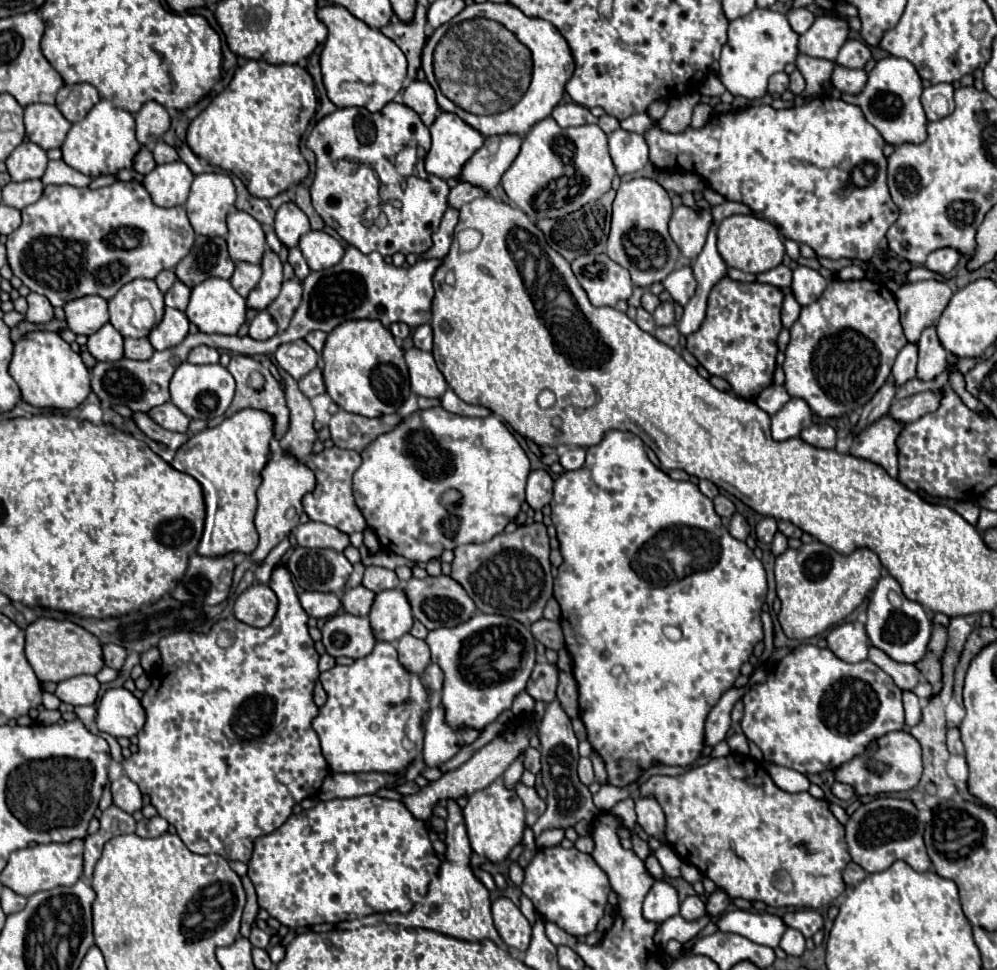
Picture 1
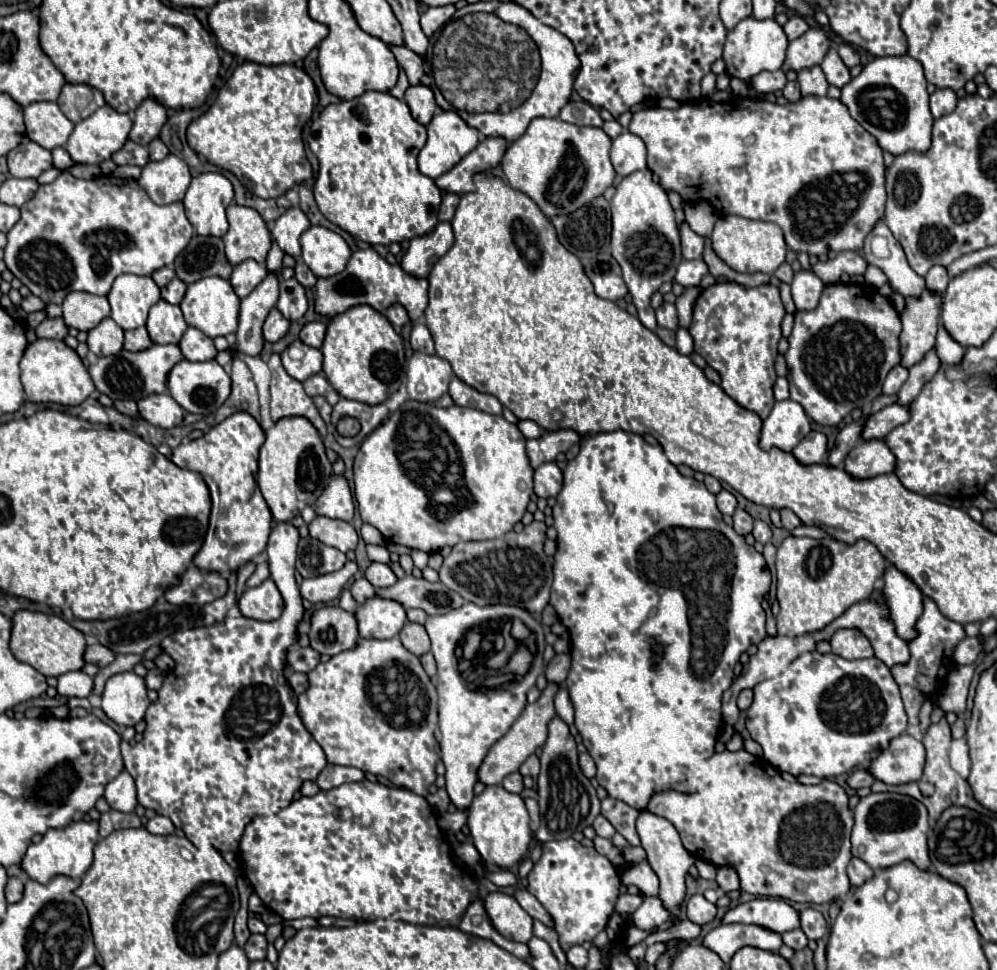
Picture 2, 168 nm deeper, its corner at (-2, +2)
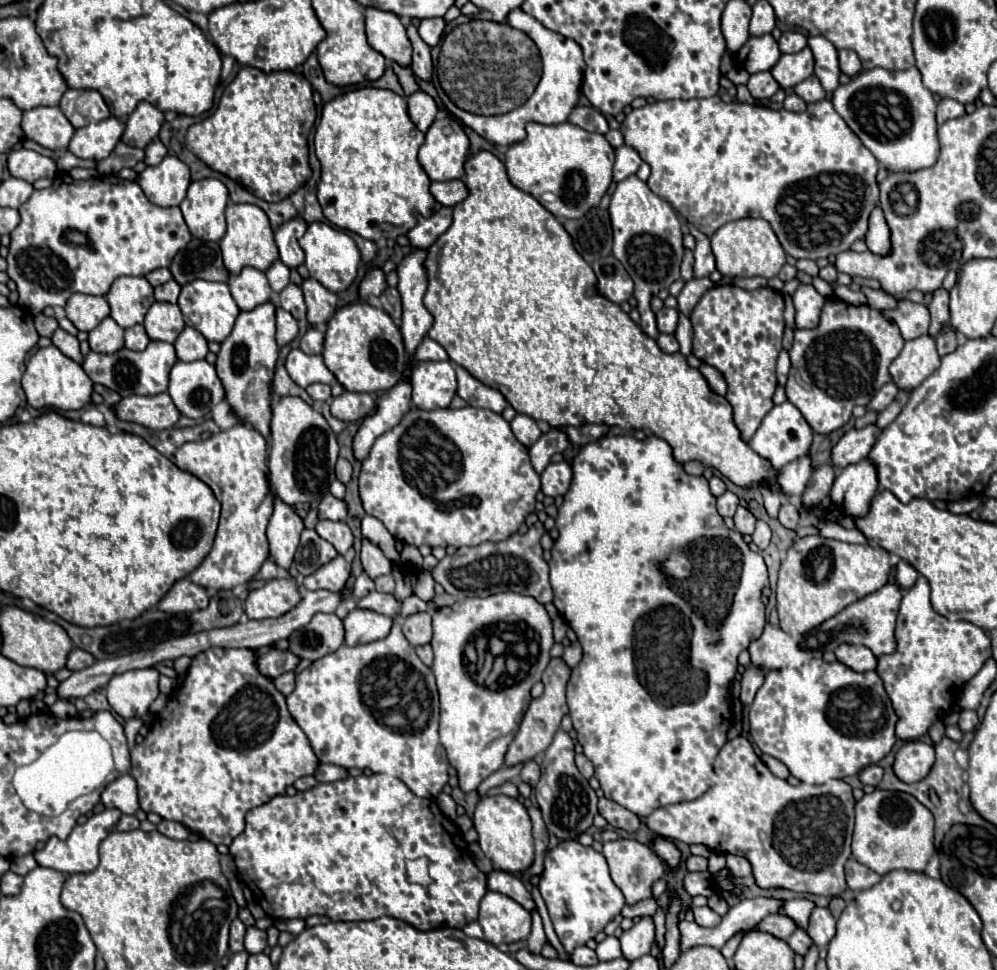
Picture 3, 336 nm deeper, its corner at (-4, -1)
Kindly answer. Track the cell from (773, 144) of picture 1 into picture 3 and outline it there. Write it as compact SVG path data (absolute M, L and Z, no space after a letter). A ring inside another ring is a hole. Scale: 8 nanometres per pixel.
M712 96L712 98L702 98L702 100L664 100L664 102L654 102L654 104L646 104L642 108L632 110L626 120L620 126L622 134L624 134L624 142L628 146L634 146L640 154L640 158L652 168L652 174L648 178L648 186L654 194L658 194L660 198L664 198L668 204L672 204L688 222L692 222L694 226L700 228L700 232L704 232L706 236L712 236L722 224L732 222L732 220L740 220L740 218L764 218L770 222L772 230L776 232L782 248L786 250L786 254L794 256L794 258L810 258L810 260L818 260L818 258L826 258L828 254L840 254L850 250L850 246L856 240L864 240L866 232L868 232L868 218L870 212L880 204L880 190L878 190L878 182L876 182L876 174L878 174L878 160L870 154L870 150L866 150L866 146L860 142L860 138L852 132L852 128L838 116L838 112L834 110L830 100L818 100L814 104L808 104L808 108L804 112L788 112L788 110L772 110L766 106L758 106L758 104L744 104L744 102L722 102L720 96Z

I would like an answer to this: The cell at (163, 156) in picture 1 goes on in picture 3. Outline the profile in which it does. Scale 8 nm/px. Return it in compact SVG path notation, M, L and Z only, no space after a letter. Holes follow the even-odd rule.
M156 138L154 142L150 142L150 146L146 146L146 158L144 158L144 162L148 164L148 166L156 166L158 162L162 162L162 158L168 154L168 150L166 150L166 146Z

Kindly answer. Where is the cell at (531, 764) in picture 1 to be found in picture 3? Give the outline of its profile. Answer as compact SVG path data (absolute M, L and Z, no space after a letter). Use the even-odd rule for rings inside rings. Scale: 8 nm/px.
M534 760L526 762L526 764L522 766L522 772L520 772L520 778L522 778L522 782L526 782L526 784L534 786L534 784L538 782L538 778L540 778L540 766L538 766L538 764L534 762Z

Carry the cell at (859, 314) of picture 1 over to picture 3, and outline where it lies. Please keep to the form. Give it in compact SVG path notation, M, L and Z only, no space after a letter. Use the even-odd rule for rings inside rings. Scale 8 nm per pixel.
M828 298L816 328L794 330L786 396L814 432L830 434L850 420L854 406L868 406L872 396L892 380L888 366L900 354L902 346L904 338L898 326L880 310Z

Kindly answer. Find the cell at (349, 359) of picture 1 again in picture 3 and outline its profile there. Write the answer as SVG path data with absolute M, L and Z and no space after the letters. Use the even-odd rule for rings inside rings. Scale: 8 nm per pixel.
M356 302L334 312L328 320L322 356L344 390L366 394L382 394L394 388L406 364L406 350L398 326L382 308L374 308L368 302Z

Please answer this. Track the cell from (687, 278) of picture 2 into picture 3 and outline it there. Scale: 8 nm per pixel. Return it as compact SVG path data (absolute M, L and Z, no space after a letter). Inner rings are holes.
M685 221L690 234L696 238L696 248L694 248L694 278L704 278L704 276L710 276L714 270L716 270L716 264L714 264L714 254L710 250L710 242L708 242L708 236L702 234L696 226L692 226L692 223Z

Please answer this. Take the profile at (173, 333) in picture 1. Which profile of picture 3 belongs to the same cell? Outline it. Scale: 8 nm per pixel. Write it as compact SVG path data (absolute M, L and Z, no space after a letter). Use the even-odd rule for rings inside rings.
M154 302L144 320L144 328L150 340L160 340L170 344L178 338L184 326L186 324L180 308L168 302Z

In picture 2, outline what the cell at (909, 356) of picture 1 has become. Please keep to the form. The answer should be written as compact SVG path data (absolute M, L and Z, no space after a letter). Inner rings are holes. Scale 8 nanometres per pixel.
M896 365L890 373L888 373L888 377L886 377L886 381L884 381L884 387L882 387L882 393L884 395L894 395L894 393L898 393L898 389L902 387L902 383L908 379L908 369L904 369L902 365Z

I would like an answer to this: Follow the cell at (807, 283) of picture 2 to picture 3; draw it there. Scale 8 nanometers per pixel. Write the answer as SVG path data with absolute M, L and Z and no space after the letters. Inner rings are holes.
M800 284L792 296L796 308L796 328L810 328L818 326L820 310L824 306L824 296L816 292L812 284Z

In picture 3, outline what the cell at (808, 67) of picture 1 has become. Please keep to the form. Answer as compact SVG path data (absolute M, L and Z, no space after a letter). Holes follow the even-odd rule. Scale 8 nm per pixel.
M810 76L810 78L806 78L804 82L800 82L800 84L794 88L794 92L796 92L800 98L804 98L808 104L826 98L826 92L824 92L824 88L822 88L822 84L820 84L820 80L818 80L816 76Z

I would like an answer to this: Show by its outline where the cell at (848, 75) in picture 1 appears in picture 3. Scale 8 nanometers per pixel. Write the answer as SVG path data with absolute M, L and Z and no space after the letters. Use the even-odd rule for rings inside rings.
M810 36L808 46L814 52L814 74L820 78L824 90L832 92L838 86L838 78L842 74L838 66L838 50L824 36Z

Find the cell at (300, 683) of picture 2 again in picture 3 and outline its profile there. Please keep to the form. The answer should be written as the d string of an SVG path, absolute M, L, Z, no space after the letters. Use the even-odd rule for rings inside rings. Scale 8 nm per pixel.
M290 672L290 674L278 676L278 678L274 680L274 686L276 686L284 696L288 696L288 694L294 690L294 686L296 686L296 674Z

